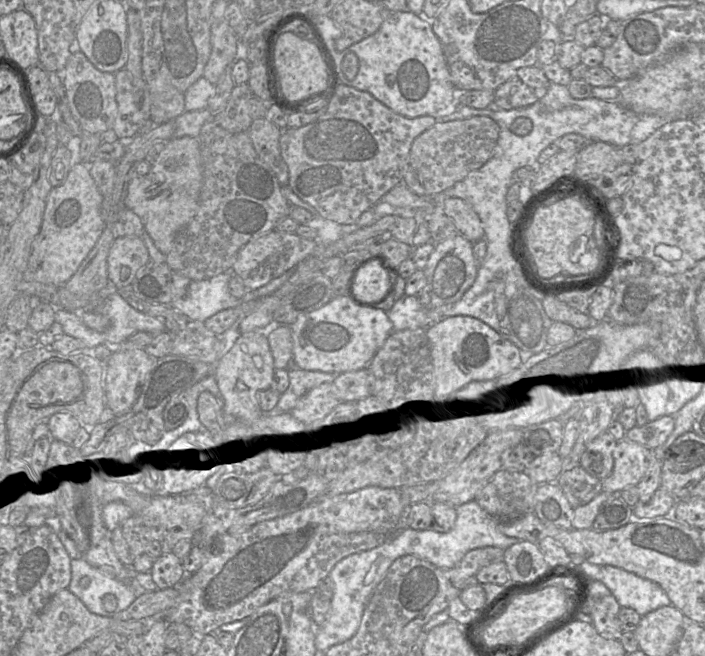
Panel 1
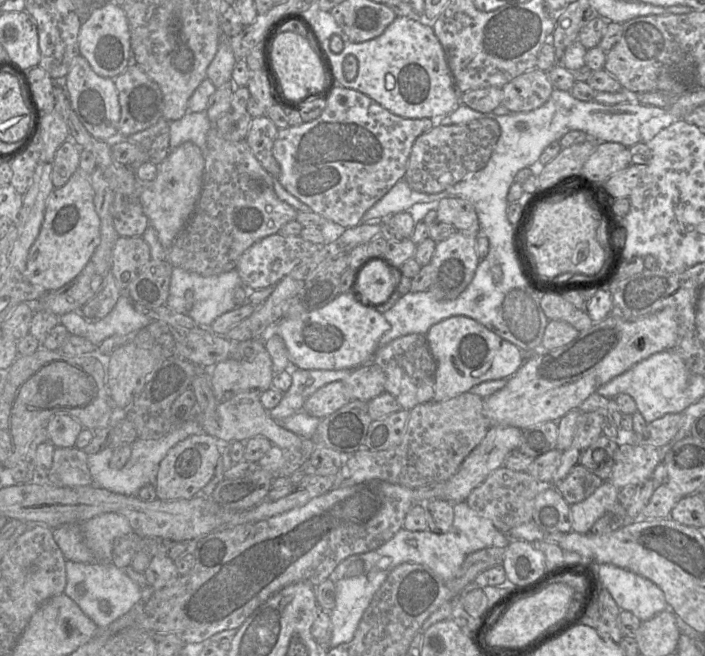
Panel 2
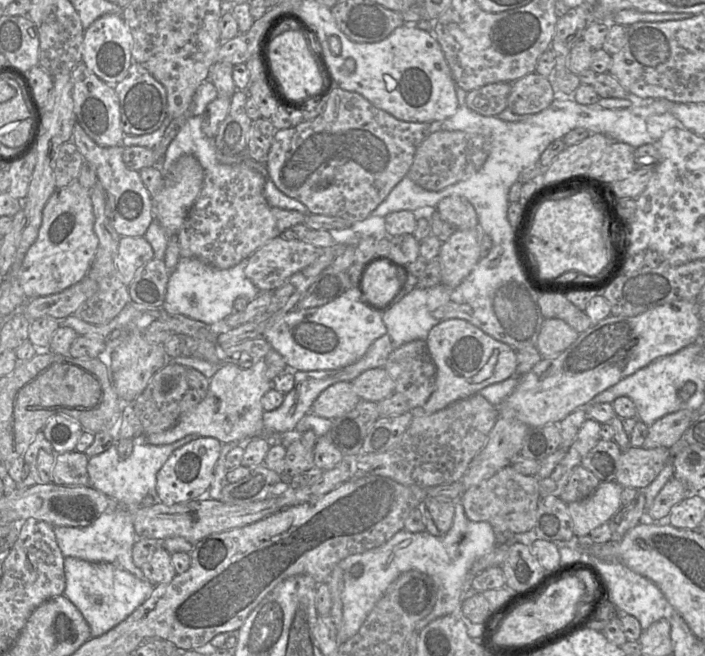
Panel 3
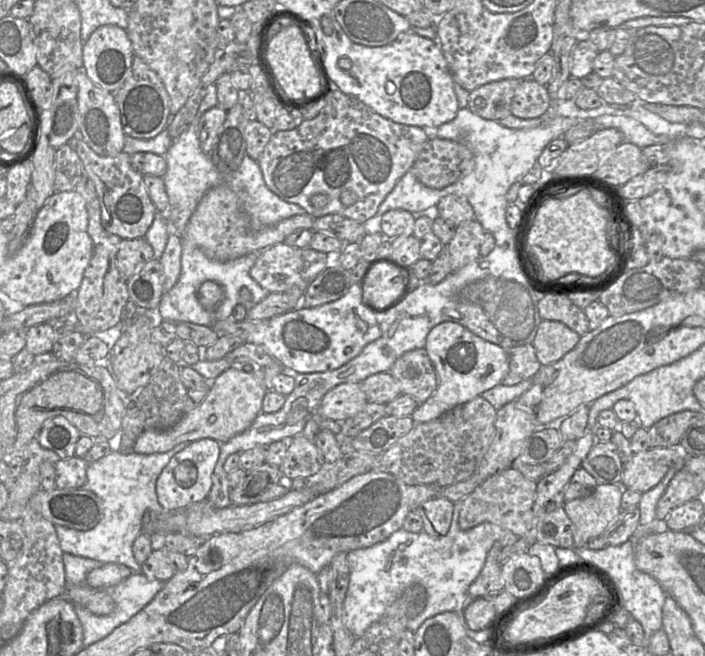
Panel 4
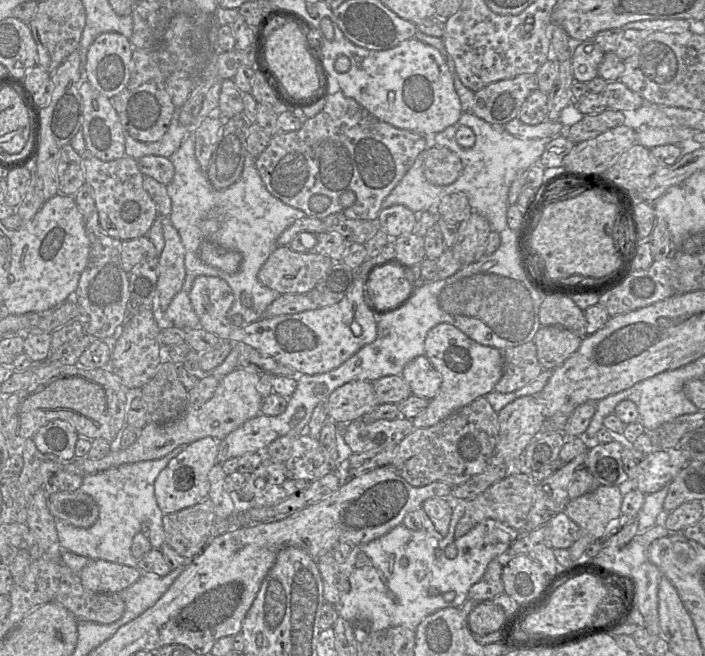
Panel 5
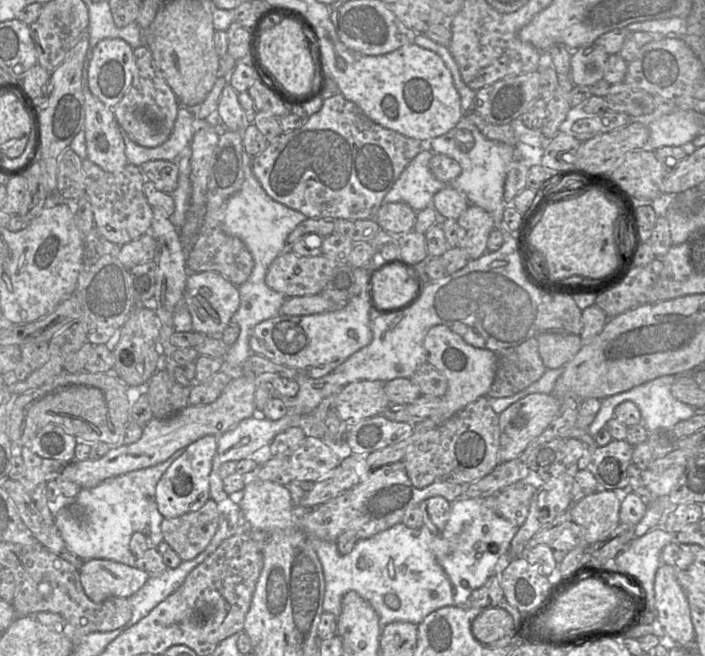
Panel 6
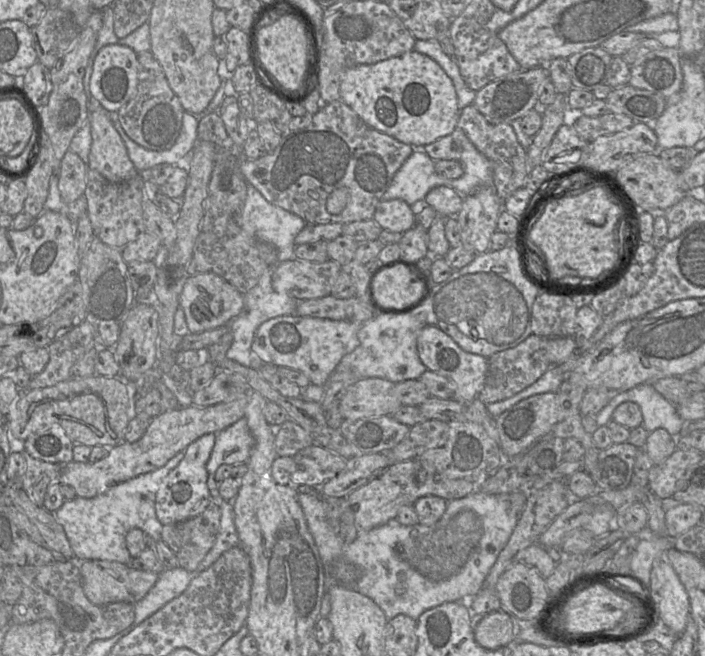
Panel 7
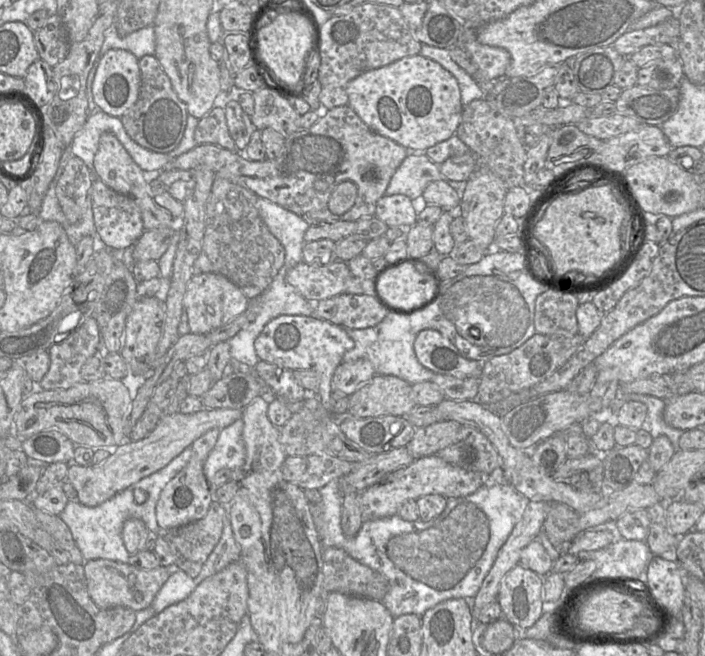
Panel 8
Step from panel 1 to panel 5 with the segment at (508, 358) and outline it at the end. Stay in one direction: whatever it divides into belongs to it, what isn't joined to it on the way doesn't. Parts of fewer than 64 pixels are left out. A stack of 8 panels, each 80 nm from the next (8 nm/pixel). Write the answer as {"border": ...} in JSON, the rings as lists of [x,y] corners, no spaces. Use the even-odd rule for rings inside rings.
{"border":[[[441,323],[427,333],[425,355],[441,374],[442,383],[425,410],[411,420],[414,429],[434,426],[479,397],[485,397],[495,389],[503,373],[502,351],[477,343],[449,323]]]}

